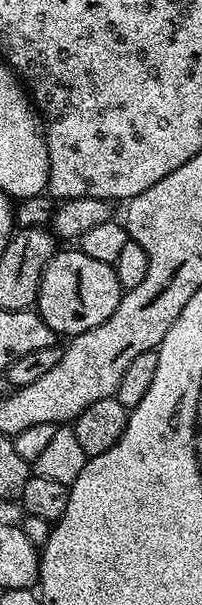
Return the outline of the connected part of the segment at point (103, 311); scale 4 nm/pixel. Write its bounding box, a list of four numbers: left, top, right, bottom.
[37,247,125,338]

